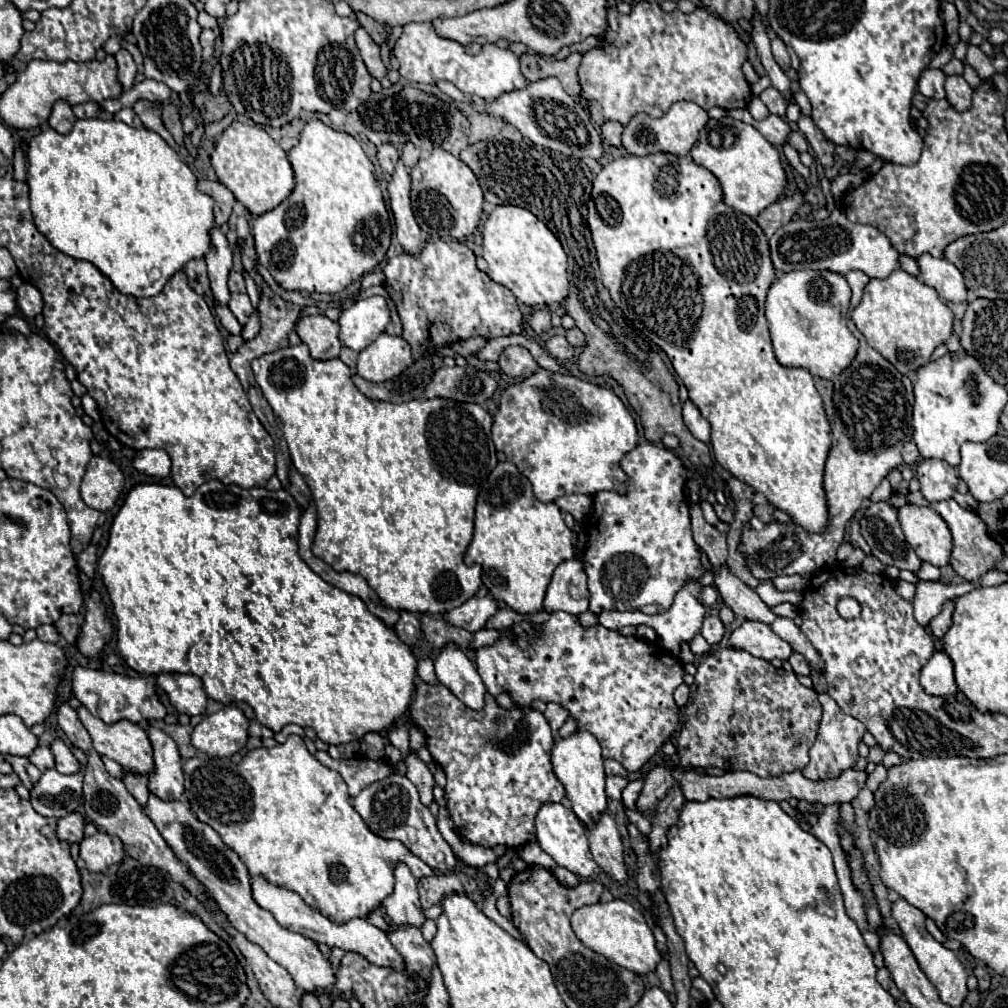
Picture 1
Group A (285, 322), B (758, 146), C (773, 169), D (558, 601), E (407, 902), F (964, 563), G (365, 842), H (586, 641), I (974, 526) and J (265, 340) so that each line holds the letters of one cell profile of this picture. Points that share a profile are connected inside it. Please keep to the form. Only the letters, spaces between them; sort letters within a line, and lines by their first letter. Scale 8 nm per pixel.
A J
B C
D
E
F I
G
H

